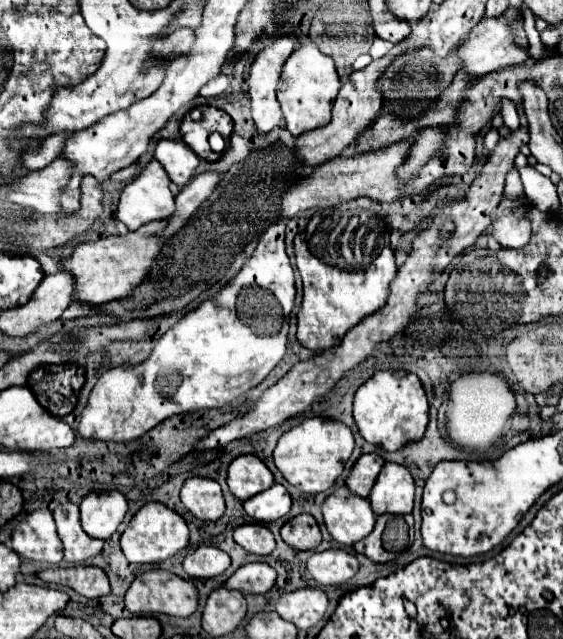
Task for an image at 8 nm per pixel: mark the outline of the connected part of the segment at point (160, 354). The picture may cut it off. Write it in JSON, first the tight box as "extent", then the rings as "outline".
{"extent":[75,224,295,442],"outline":[[[271,224],[261,236],[253,256],[245,262],[241,272],[213,298],[205,300],[197,310],[183,316],[173,328],[169,328],[155,344],[151,356],[129,368],[111,368],[101,374],[99,382],[89,394],[89,402],[81,412],[81,422],[75,432],[83,440],[103,442],[129,442],[141,438],[145,432],[161,424],[163,420],[187,414],[195,410],[221,408],[233,402],[237,396],[255,388],[267,378],[267,374],[281,362],[287,346],[289,314],[295,302],[295,278],[289,258],[285,254],[285,224]]]}

